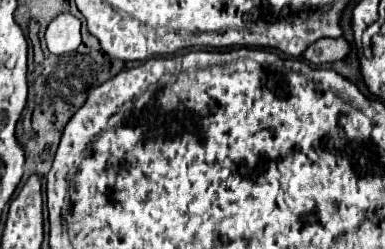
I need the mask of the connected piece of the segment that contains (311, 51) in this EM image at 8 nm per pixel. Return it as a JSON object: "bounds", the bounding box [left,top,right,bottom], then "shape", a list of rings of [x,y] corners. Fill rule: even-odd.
{"bounds":[303,38,349,64],"shape":[[[321,38],[305,48],[303,58],[307,58],[311,64],[329,64],[345,58],[347,52],[349,44],[343,38]]]}

